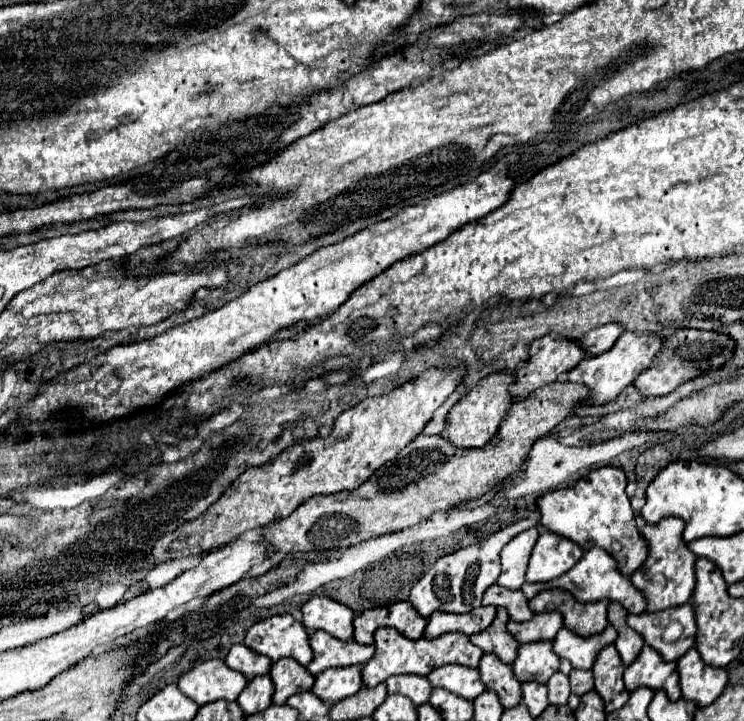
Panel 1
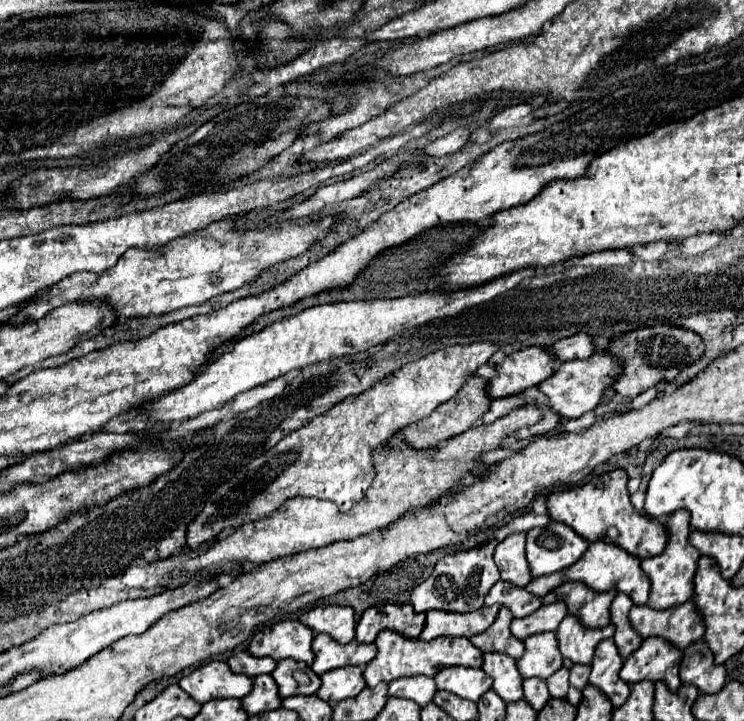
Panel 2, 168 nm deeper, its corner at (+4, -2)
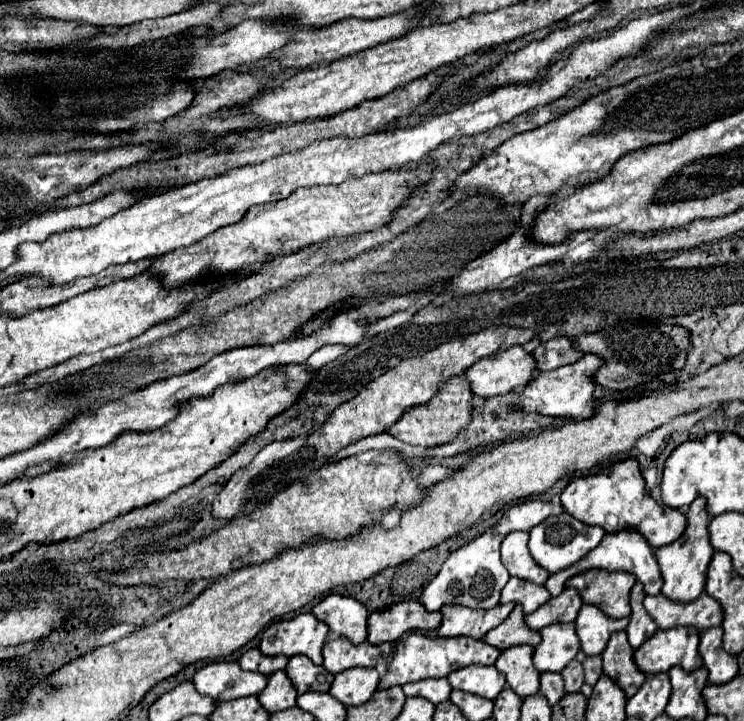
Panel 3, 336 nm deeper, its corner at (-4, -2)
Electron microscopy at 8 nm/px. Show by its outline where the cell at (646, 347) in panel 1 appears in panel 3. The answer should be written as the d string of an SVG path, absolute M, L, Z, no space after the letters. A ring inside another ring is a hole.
M583 354L577 362L559 366L549 372L539 372L531 382L519 392L521 396L521 408L527 412L539 412L547 416L563 416L573 420L583 420L593 414L593 374L603 366L603 360L595 354Z

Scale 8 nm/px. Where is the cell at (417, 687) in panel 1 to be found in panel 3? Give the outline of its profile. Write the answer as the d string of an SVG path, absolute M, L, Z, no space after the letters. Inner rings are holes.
M429 678L429 680L419 680L419 682L411 682L403 686L405 696L423 696L433 704L445 702L449 700L451 694L451 684L447 682L447 678Z

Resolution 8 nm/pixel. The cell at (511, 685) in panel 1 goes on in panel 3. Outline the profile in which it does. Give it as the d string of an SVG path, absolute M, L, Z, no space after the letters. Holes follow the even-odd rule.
M513 646L501 652L495 666L507 678L507 686L519 696L533 696L539 692L539 670L533 666L531 646Z

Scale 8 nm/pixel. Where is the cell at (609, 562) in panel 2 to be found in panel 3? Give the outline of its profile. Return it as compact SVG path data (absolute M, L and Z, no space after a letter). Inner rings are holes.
M621 530L621 532L615 532L615 534L605 534L603 542L599 542L599 546L595 550L591 550L591 554L587 554L587 558L583 558L583 562L575 562L575 566L569 566L567 570L559 570L559 574L551 574L549 580L545 582L545 588L551 592L551 596L557 596L557 594L563 592L565 582L571 576L585 572L585 570L591 570L591 568L609 570L609 572L615 572L615 570L631 572L631 574L637 576L637 580L643 584L645 592L651 594L651 596L659 594L661 586L663 586L661 572L659 572L659 566L657 566L657 560L655 560L655 554L653 554L653 548L649 546L649 542L639 532Z

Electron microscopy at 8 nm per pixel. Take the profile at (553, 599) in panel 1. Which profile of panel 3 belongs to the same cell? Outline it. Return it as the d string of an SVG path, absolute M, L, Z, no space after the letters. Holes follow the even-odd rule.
M587 570L567 580L567 586L579 590L583 602L595 604L609 618L629 616L629 592L633 584L633 574L607 570Z

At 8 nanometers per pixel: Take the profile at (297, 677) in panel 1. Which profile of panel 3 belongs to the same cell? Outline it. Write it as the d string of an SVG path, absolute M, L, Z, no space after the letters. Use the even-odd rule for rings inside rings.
M301 654L289 658L289 664L287 664L285 672L291 678L293 686L297 688L297 694L329 692L329 688L333 684L333 676L323 666L315 666L307 656L301 656ZM319 674L325 676L325 682L317 680Z

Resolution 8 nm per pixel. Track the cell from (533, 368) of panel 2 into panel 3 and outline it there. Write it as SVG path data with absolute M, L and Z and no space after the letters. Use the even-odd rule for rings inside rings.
M513 346L493 354L493 358L481 358L467 368L465 378L471 382L475 396L497 396L521 390L533 378L535 360L521 346Z

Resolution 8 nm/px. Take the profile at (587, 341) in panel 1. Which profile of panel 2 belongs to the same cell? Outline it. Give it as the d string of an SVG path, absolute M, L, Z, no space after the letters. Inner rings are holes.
M579 332L575 336L569 336L569 338L563 338L561 342L555 342L551 352L559 358L559 360L573 360L573 358L579 358L579 360L585 360L589 356L593 356L597 350L595 346L595 340L591 334L587 332Z

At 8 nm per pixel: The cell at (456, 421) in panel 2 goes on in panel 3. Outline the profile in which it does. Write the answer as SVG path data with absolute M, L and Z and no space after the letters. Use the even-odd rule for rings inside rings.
M463 374L451 376L443 386L439 386L439 394L435 394L431 402L405 410L403 418L399 418L399 422L395 422L395 426L391 426L391 430L387 432L399 438L401 442L413 444L413 446L431 448L431 446L445 444L453 440L457 432L471 422L471 416L469 416L471 414L471 396L473 392L469 390L469 382L465 380L465 376Z

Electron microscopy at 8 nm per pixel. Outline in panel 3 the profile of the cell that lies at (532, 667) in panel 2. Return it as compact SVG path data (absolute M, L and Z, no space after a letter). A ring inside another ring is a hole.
M551 624L541 630L541 642L535 648L533 664L539 672L561 672L579 652L575 624Z

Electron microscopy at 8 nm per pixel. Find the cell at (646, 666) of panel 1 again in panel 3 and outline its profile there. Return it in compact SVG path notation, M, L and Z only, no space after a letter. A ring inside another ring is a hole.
M691 626L657 630L641 648L635 650L635 662L645 674L657 674L667 672L671 666L679 666L687 654L691 660L695 660L695 668L699 668L701 658L697 648L699 630L691 630Z

